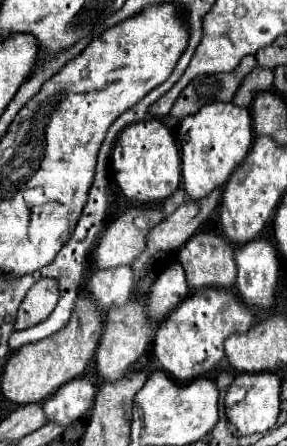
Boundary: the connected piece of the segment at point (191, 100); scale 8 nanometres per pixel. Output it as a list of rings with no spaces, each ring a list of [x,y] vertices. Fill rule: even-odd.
[[[247,55],[229,73],[197,75],[177,97],[177,101],[171,109],[171,115],[177,119],[183,119],[191,113],[197,113],[203,105],[209,105],[215,101],[231,101],[243,81],[243,77],[253,67],[255,67],[255,55]]]

